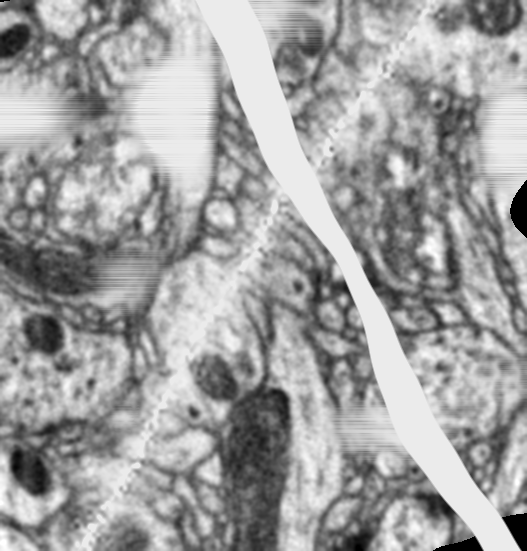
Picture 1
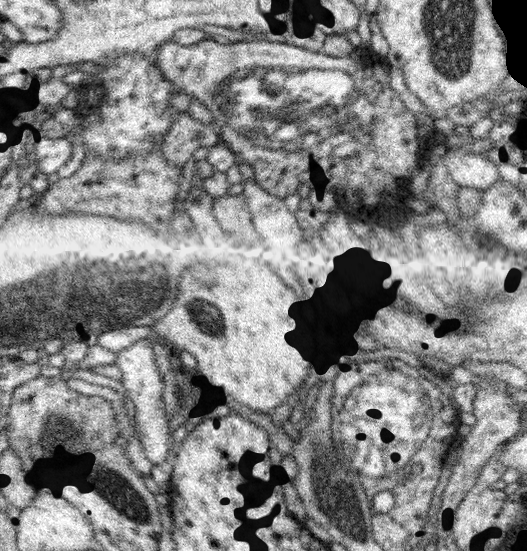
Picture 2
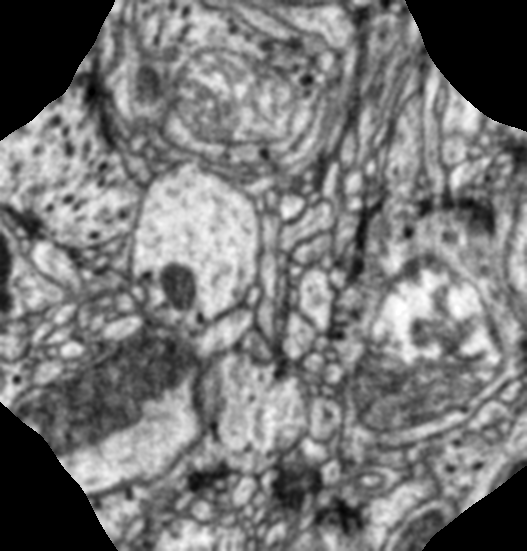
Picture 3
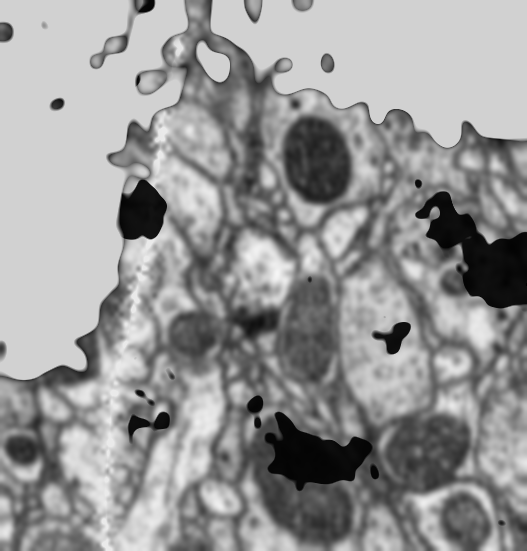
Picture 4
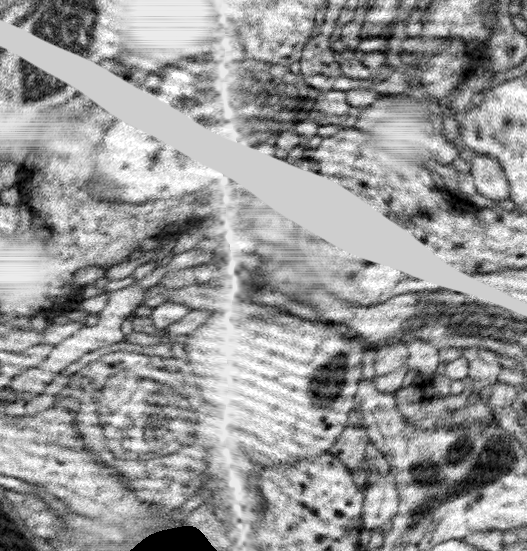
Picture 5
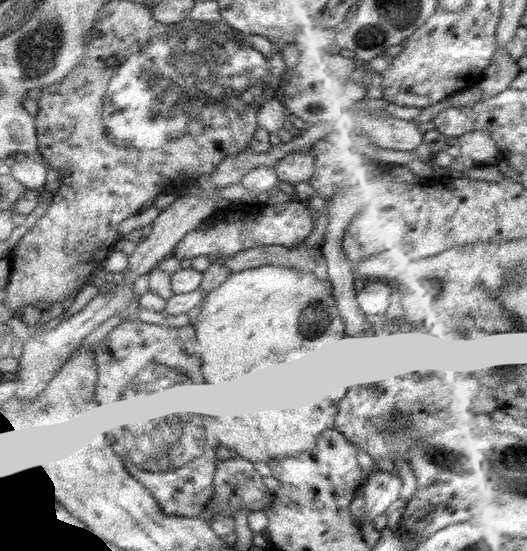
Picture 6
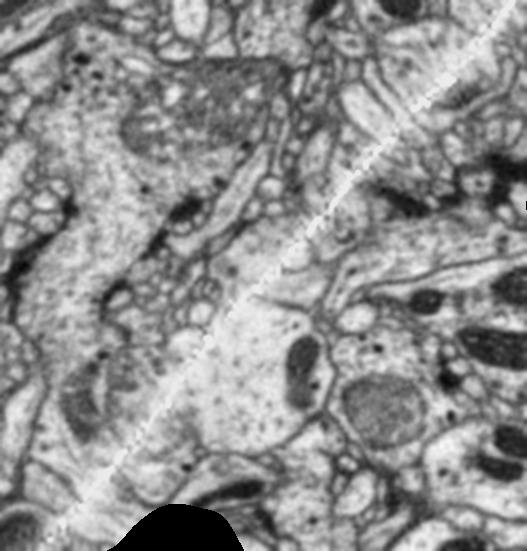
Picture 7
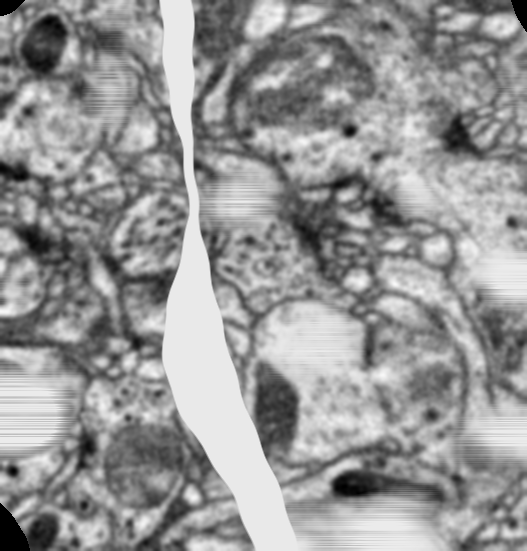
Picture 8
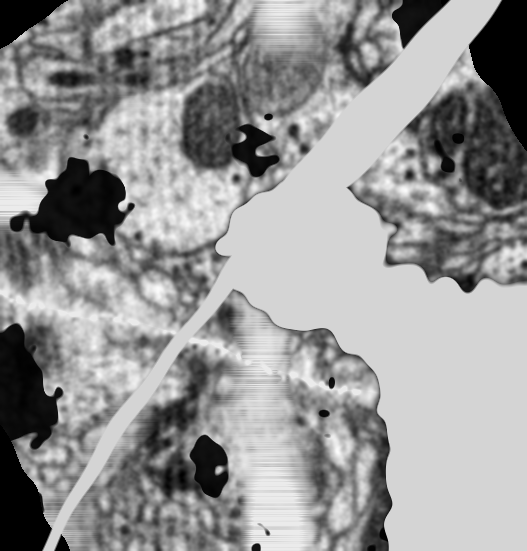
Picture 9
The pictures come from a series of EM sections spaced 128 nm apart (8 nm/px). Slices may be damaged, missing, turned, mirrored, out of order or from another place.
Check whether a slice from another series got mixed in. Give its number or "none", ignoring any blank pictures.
4

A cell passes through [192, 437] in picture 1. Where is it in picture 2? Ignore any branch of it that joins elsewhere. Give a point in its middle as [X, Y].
[144, 383]

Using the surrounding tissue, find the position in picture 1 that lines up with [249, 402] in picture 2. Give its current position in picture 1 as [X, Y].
[144, 334]

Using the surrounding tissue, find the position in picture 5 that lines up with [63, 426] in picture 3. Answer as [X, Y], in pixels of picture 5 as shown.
[522, 326]

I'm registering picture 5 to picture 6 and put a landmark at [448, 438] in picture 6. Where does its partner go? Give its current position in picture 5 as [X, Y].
[437, 451]

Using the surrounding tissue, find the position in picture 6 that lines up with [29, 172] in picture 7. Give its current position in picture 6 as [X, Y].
[10, 151]

